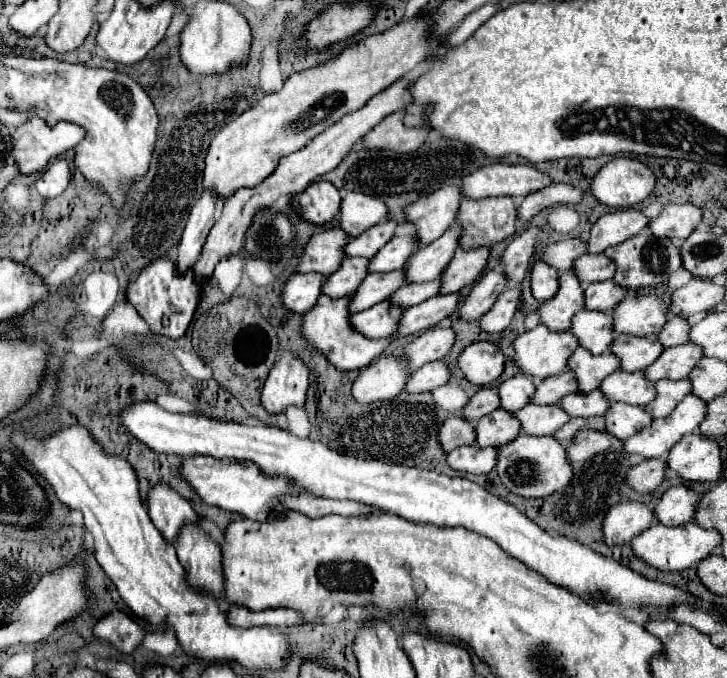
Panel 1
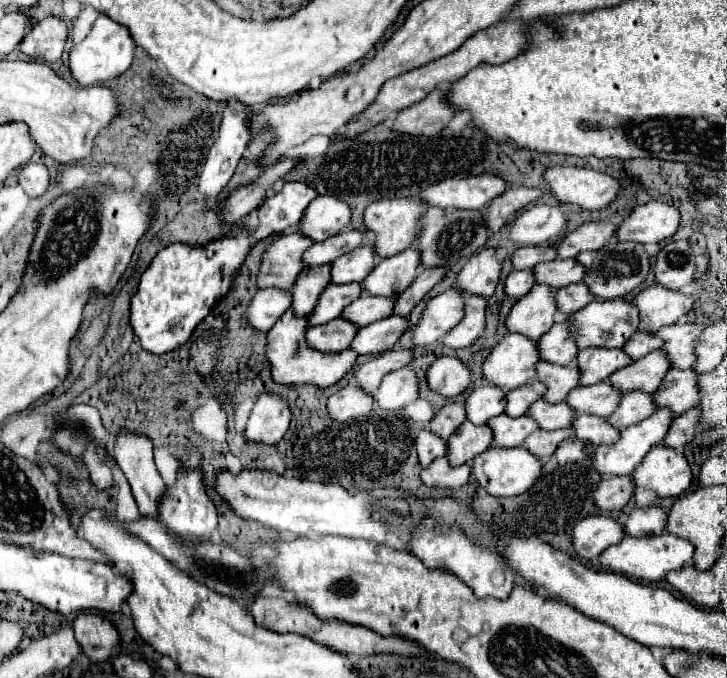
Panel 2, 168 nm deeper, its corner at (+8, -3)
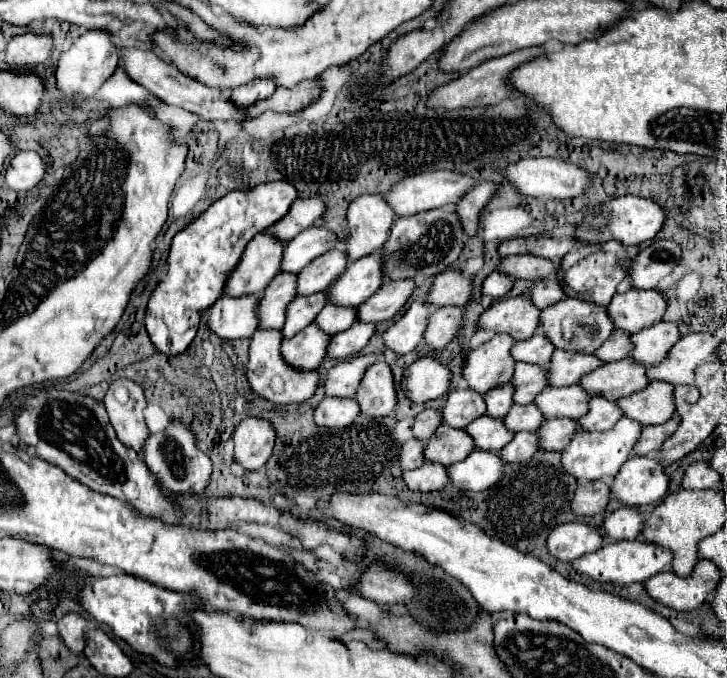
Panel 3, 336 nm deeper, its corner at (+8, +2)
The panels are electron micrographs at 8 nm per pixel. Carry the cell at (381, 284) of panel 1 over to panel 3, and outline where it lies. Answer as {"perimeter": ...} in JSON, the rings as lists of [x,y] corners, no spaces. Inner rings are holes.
{"perimeter":[[[316,293],[308,297],[296,297],[294,301],[290,301],[286,309],[286,323],[282,327],[282,337],[290,339],[300,329],[310,325],[320,313],[320,309],[326,305],[324,299],[326,299],[326,293]]]}

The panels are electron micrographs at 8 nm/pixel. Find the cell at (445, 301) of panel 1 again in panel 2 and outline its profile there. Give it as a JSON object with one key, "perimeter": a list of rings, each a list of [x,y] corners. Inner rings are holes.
{"perimeter":[[[392,314],[384,320],[378,320],[360,328],[350,348],[362,356],[380,354],[380,352],[390,350],[406,330],[408,330],[408,318],[406,316],[400,318]]]}

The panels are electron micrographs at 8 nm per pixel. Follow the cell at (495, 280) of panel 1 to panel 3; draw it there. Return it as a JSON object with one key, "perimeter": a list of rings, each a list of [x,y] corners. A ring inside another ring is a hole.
{"perimeter":[[[412,303],[406,313],[382,333],[386,349],[394,351],[396,355],[406,355],[414,351],[414,347],[422,341],[424,327],[430,315],[430,307],[424,303]]]}

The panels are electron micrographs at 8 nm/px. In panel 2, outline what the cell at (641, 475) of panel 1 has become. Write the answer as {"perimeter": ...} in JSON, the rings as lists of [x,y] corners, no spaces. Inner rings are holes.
{"perimeter":[[[630,476],[604,478],[594,492],[594,504],[600,510],[622,510],[634,496],[634,486]]]}

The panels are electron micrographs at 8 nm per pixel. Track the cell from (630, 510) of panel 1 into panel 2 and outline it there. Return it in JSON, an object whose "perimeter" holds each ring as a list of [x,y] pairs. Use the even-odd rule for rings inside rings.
{"perimeter":[[[594,514],[580,520],[572,530],[572,542],[578,556],[596,560],[608,546],[624,538],[624,526],[606,514]]]}

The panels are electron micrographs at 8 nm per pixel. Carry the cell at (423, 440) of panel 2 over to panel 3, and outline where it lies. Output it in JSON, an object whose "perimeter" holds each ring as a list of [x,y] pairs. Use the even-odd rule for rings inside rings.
{"perimeter":[[[410,439],[402,445],[400,451],[400,467],[402,469],[416,469],[424,465],[424,455],[422,455],[422,445],[418,439]]]}

